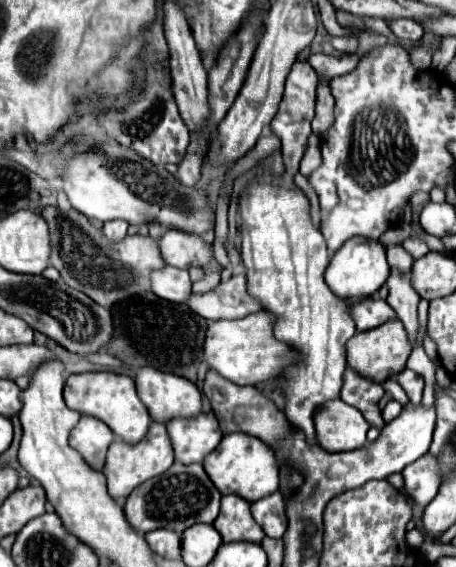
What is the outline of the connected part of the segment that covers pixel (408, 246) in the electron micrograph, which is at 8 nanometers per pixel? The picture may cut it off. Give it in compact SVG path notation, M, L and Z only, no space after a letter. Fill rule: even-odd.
M410 238L410 240L404 240L402 242L402 246L404 246L404 250L414 258L414 260L418 260L418 258L422 258L426 252L428 252L428 246L424 244L424 242L420 242L420 240L416 240L416 238Z

